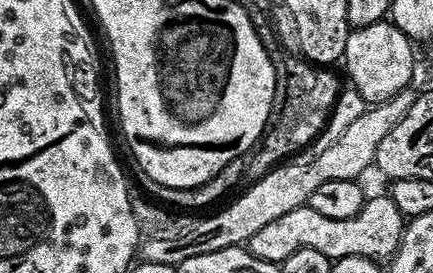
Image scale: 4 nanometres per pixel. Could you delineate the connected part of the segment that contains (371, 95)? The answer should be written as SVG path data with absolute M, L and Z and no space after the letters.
M383 19L372 23L370 26L362 26L359 29L351 28L348 39L346 40L346 51L344 56L344 66L346 73L350 76L349 84L358 90L358 93L368 103L386 101L396 91L407 88L411 84L410 80L414 77L414 49L409 37L404 35L395 27L393 21Z

